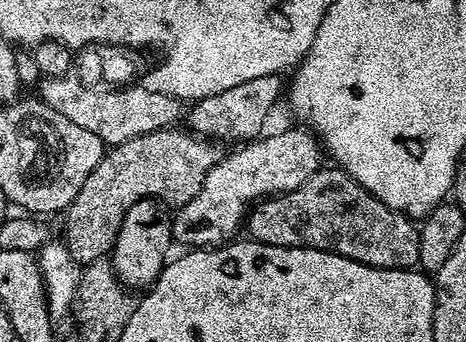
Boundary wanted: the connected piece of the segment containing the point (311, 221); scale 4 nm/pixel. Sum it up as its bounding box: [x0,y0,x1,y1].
[247,168,419,270]

